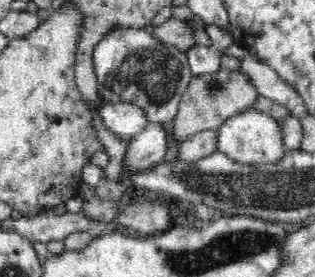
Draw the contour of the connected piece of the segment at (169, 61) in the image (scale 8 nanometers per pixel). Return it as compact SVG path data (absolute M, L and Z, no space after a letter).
M126 28L104 34L93 53L99 98L109 103L132 103L146 110L149 122L170 124L192 78L185 52L158 41L143 28Z

